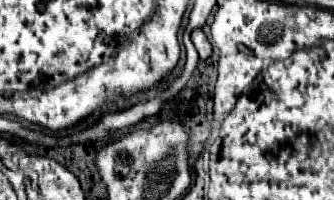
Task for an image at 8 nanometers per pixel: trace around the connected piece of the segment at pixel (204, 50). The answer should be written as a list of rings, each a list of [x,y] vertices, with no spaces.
[[[196,28],[192,32],[192,42],[194,42],[194,46],[196,46],[196,50],[198,50],[198,54],[200,54],[202,60],[206,60],[212,54],[212,46],[210,46],[206,34],[202,32],[202,28]]]

